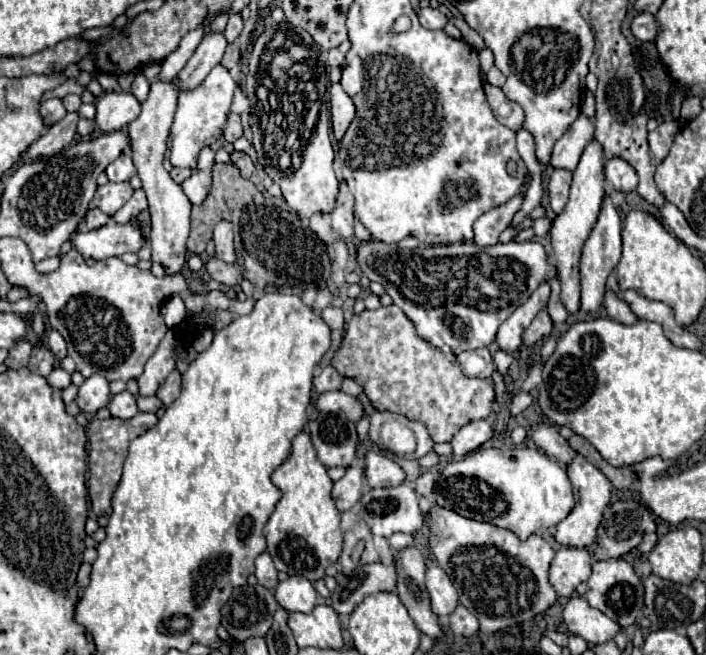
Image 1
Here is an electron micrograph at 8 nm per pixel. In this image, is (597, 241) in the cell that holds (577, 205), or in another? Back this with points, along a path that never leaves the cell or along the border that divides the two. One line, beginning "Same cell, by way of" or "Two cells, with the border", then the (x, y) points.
Two cells, with the border (581, 311), (581, 251), (591, 229), (595, 226), (603, 197), (607, 193)

